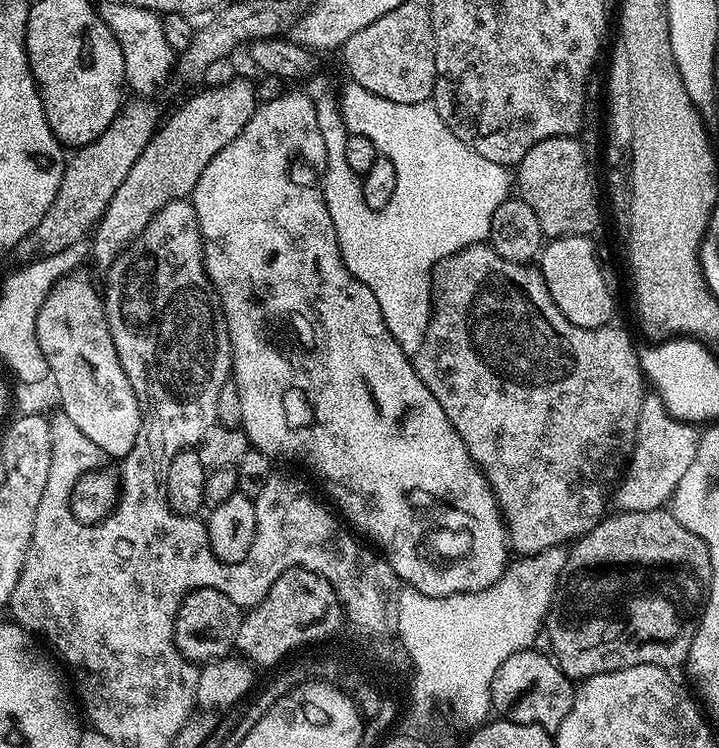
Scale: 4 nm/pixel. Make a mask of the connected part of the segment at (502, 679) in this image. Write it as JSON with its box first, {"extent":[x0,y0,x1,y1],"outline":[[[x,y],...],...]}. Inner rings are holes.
{"extent":[490,647,576,730],"outline":[[[535,647],[522,650],[518,654],[510,654],[502,666],[498,666],[498,674],[494,674],[490,694],[492,695],[492,712],[497,717],[512,720],[515,724],[537,724],[540,728],[555,730],[560,727],[560,723],[570,714],[570,706],[574,706],[576,688],[573,681],[565,676],[563,671],[551,660],[551,655],[543,656],[536,652]]]}

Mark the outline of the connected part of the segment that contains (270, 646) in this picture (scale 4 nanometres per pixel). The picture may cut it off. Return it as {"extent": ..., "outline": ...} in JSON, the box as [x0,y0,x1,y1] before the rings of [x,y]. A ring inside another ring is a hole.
{"extent":[234,568,345,670],"outline":[[[291,568],[270,586],[262,602],[247,609],[238,626],[234,648],[248,664],[260,670],[272,670],[283,665],[293,654],[307,649],[307,644],[330,639],[345,620],[340,600],[329,580],[305,568]]]}

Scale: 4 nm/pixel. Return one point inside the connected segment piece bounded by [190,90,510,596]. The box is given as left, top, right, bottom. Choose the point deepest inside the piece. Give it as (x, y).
(320, 378)

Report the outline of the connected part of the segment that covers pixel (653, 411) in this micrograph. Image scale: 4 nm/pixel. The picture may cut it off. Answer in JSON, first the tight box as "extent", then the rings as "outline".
{"extent":[614,394,700,512],"outline":[[[655,394],[645,395],[636,431],[636,442],[632,446],[626,471],[614,492],[614,504],[621,512],[654,512],[663,509],[671,501],[678,482],[682,482],[682,474],[690,470],[690,462],[694,462],[694,454],[698,454],[700,432],[691,423],[672,417]]]}

